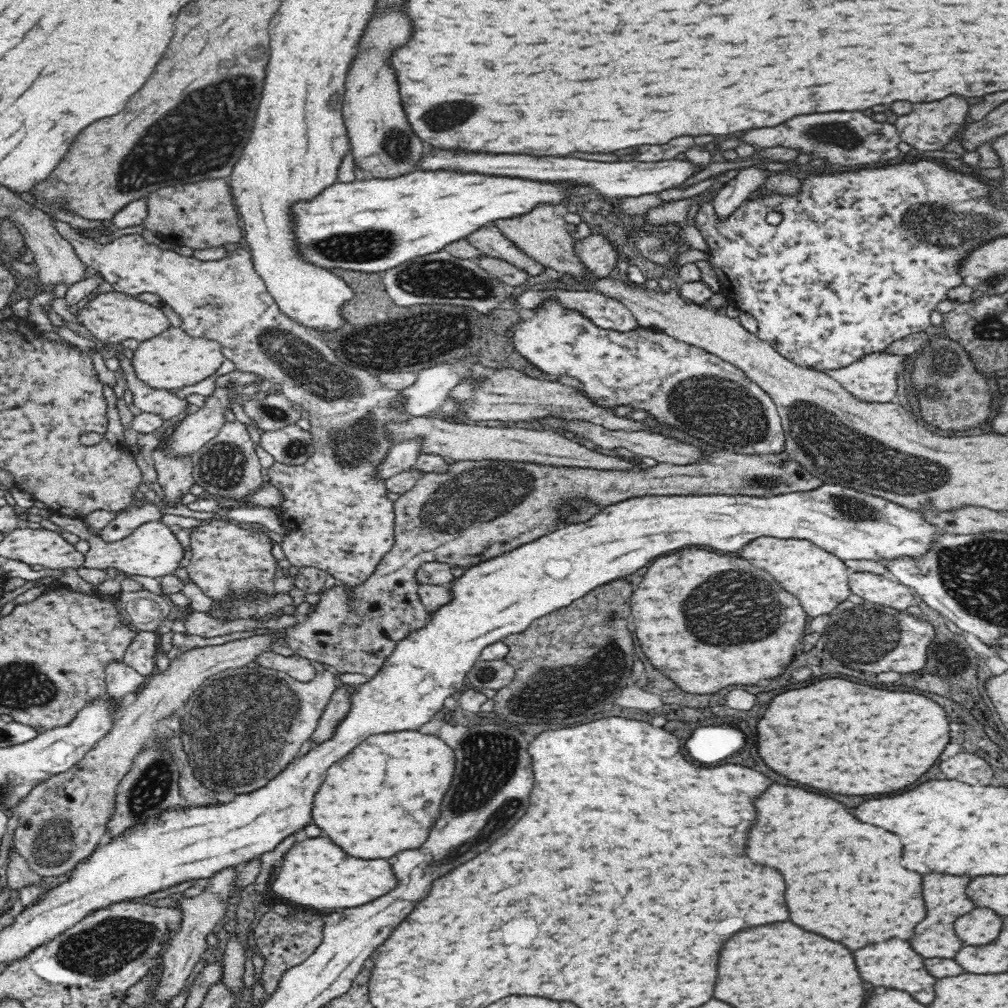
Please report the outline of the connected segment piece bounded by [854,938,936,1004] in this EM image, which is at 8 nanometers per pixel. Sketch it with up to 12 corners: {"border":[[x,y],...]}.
{"border":[[908,940],[854,952],[862,980],[934,1000],[934,982]]}

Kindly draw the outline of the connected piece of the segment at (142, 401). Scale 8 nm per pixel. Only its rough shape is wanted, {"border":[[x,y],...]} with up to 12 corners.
{"border":[[127,378],[133,403],[141,412],[170,420],[188,406],[173,391]]}

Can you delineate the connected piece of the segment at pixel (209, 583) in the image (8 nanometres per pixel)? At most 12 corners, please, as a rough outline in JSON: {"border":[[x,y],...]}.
{"border":[[213,518],[189,578],[212,599],[274,590],[272,538]]}

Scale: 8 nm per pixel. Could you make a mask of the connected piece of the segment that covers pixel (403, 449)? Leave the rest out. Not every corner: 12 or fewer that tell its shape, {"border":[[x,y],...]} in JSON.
{"border":[[421,438],[394,443],[375,478],[386,480],[412,469],[421,455]]}

